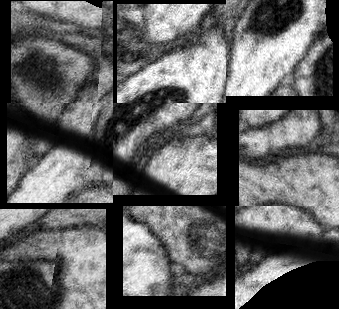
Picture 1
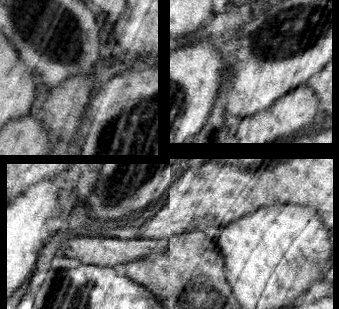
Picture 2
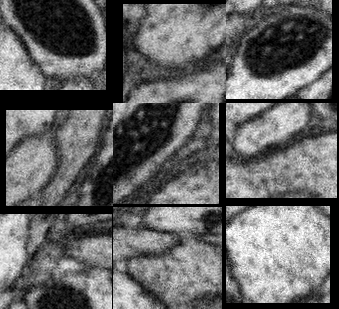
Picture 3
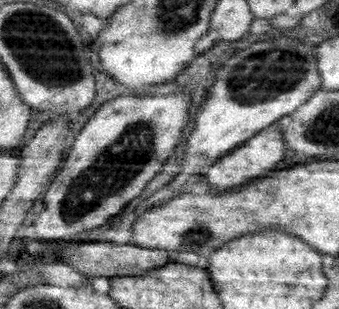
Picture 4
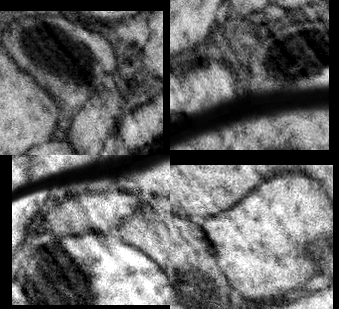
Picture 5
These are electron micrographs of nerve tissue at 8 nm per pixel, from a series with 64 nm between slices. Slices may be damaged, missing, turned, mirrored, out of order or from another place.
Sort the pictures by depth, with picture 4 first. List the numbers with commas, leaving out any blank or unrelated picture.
4, 3, 2, 5, 1

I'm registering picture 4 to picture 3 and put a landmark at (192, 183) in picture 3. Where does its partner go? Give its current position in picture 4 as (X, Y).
(174, 203)

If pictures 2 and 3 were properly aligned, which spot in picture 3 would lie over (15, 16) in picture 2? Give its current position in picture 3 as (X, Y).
(21, 7)

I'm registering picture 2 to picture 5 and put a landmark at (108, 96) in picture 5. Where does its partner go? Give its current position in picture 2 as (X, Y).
(89, 63)

